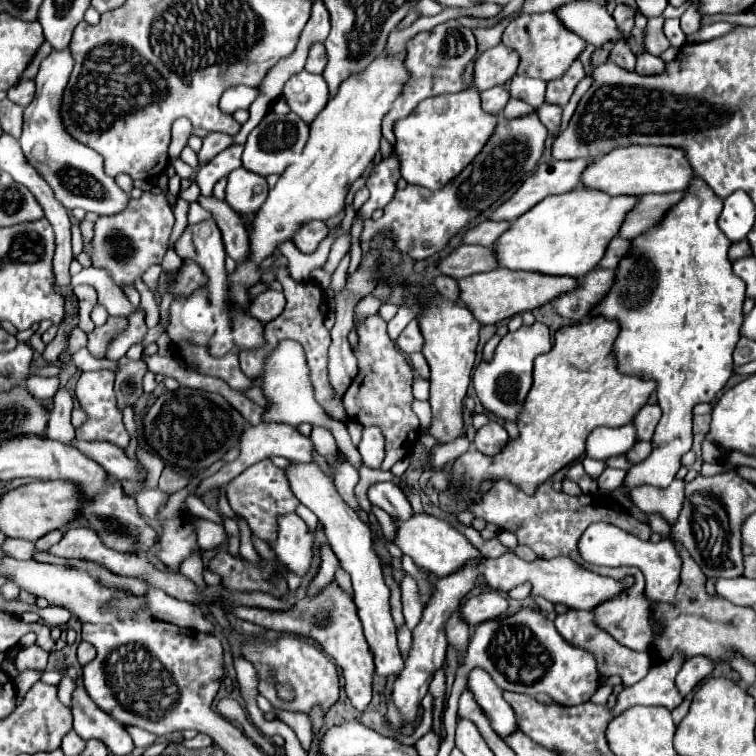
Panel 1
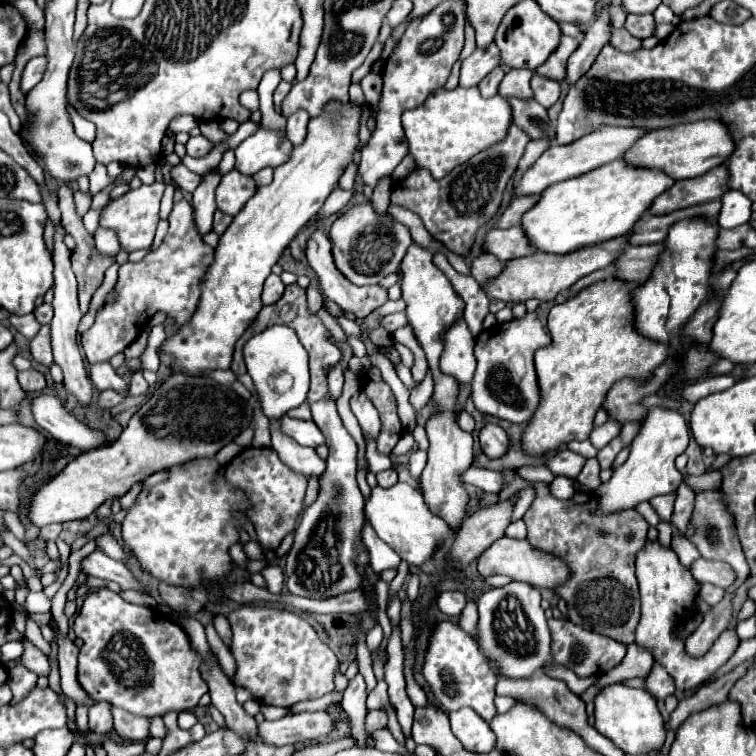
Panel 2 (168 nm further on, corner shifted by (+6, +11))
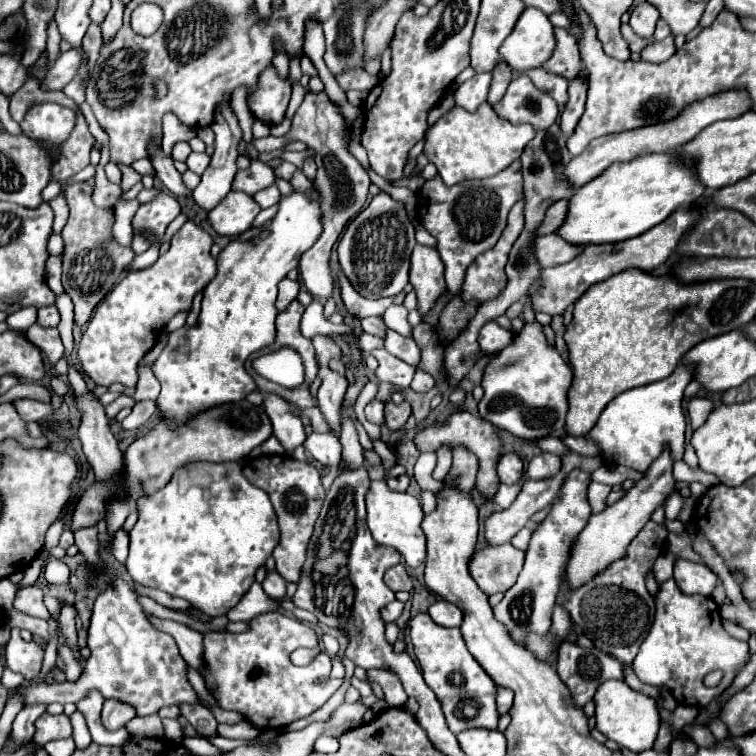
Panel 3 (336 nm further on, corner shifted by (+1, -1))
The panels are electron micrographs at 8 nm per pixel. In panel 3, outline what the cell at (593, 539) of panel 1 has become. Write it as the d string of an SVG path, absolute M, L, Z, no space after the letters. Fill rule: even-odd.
M673 578L659 584L659 590L655 594L653 626L633 660L633 672L641 682L651 686L667 686L679 704L703 708L713 696L731 686L733 678L737 676L737 672L741 672L747 660L747 642L731 638L723 630L713 598L683 594ZM713 670L721 670L723 678L717 686L709 688L703 684L703 678Z

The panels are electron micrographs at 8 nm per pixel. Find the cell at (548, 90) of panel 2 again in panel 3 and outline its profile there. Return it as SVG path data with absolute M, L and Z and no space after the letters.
M537 68L537 70L529 70L527 76L533 80L533 84L537 88L541 88L541 92L553 96L553 100L557 100L559 106L563 106L567 102L567 80L561 78L561 76L555 76L555 74L549 74L545 72L543 68Z

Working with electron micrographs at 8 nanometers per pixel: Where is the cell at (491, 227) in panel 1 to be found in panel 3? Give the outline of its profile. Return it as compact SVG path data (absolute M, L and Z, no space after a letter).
M559 200L557 204L551 204L549 212L545 212L545 220L541 222L541 228L537 228L535 234L545 234L545 232L553 232L557 226L561 226L561 220L567 212L567 200Z

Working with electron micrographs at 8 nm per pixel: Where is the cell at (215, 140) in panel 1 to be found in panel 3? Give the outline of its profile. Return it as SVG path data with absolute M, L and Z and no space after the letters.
M191 152L189 154L189 158L187 158L187 166L189 166L189 170L193 170L195 174L203 174L205 172L205 168L209 166L209 154L207 152Z

